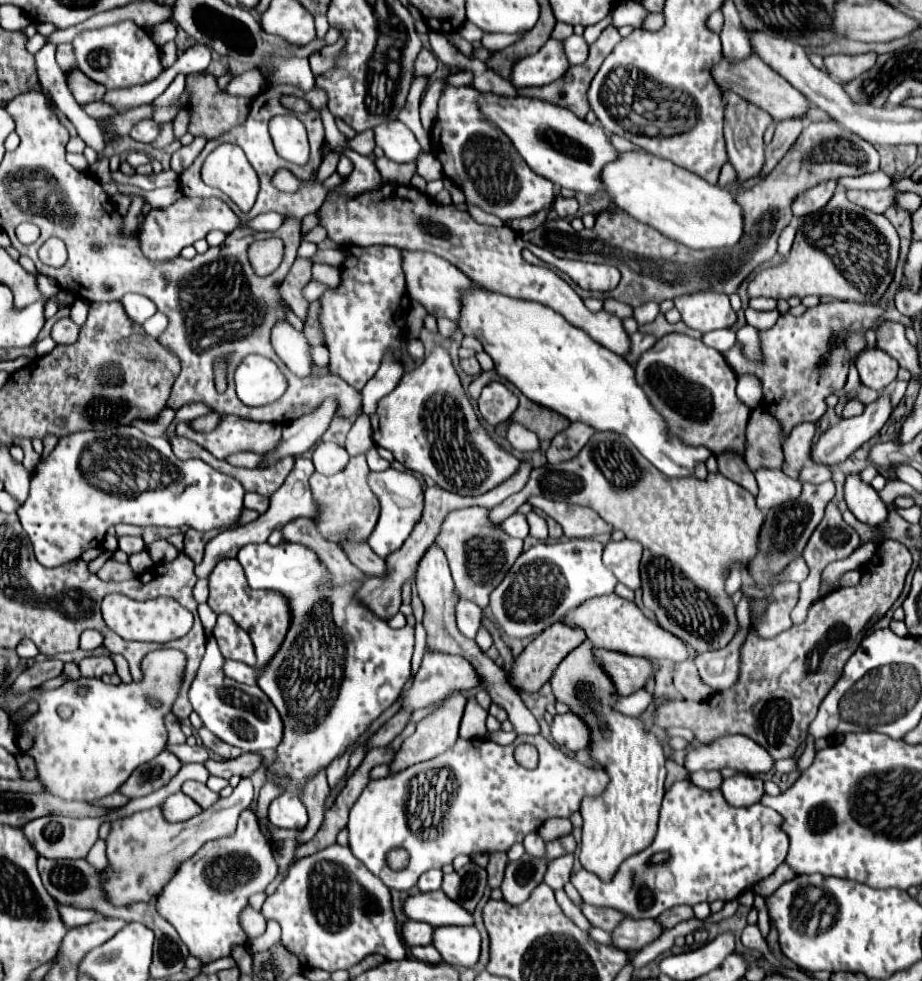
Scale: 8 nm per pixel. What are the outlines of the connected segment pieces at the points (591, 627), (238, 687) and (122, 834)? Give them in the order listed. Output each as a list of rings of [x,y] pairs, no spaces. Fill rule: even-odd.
[[[603,595],[587,599],[579,607],[571,609],[561,621],[571,629],[581,629],[593,645],[611,651],[621,651],[627,655],[651,657],[651,659],[671,659],[671,661],[685,661],[689,657],[687,647],[681,639],[661,629],[657,623],[649,621],[635,603],[625,601],[619,595]]]
[[[209,641],[197,677],[189,689],[193,709],[199,713],[203,725],[213,735],[217,735],[229,745],[239,747],[245,753],[261,753],[265,749],[275,749],[283,739],[283,723],[279,711],[257,685],[243,685],[235,679],[225,677],[223,663],[225,657],[221,655],[219,646],[215,641]]]
[[[241,779],[241,783],[227,799],[219,799],[213,806],[183,823],[165,821],[161,805],[111,821],[111,831],[105,839],[109,867],[103,869],[105,875],[101,879],[107,901],[115,907],[127,907],[139,901],[153,901],[177,873],[181,863],[193,857],[207,841],[231,837],[235,833],[237,819],[243,809],[249,809],[251,801],[251,779]]]

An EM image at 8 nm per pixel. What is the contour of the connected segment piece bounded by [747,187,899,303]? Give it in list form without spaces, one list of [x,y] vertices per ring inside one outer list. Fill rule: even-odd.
[[[837,187],[827,207],[809,215],[809,221],[799,227],[791,253],[777,267],[767,267],[749,281],[747,295],[749,299],[761,295],[771,299],[831,295],[839,301],[875,303],[887,291],[897,259],[899,237],[889,219],[857,207],[845,197],[845,189]]]

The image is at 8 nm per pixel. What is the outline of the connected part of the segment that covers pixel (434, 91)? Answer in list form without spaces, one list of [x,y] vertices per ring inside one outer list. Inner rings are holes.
[[[443,79],[441,81],[435,81],[427,87],[423,99],[421,99],[421,123],[425,127],[425,131],[431,131],[431,125],[437,117],[437,101],[439,101],[439,95],[441,95],[441,87],[443,87]]]

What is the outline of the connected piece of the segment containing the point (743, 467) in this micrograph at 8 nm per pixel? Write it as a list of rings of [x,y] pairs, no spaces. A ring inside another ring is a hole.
[[[723,451],[721,455],[717,455],[717,465],[719,465],[721,475],[745,487],[749,493],[757,495],[757,481],[753,477],[753,471],[749,469],[749,465],[745,463],[741,455],[737,455],[735,451]]]

